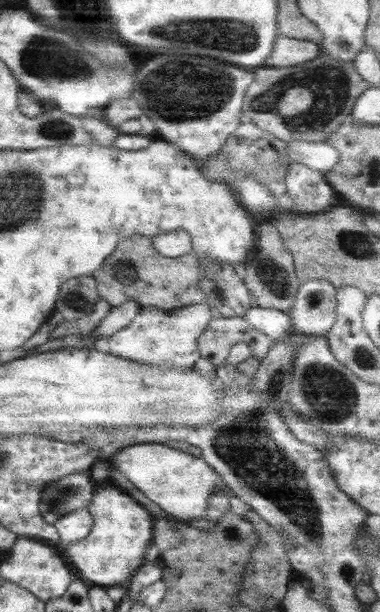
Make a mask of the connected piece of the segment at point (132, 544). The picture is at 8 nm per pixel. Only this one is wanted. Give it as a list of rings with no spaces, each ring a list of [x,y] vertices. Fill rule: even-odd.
[[[111,482],[96,484],[95,493],[89,503],[89,514],[93,517],[91,531],[86,538],[74,541],[62,554],[71,561],[81,581],[89,585],[105,587],[127,585],[144,564],[144,555],[153,537],[154,519],[133,497]]]

